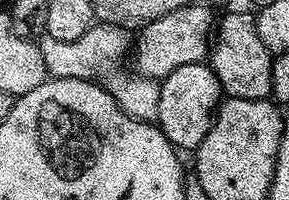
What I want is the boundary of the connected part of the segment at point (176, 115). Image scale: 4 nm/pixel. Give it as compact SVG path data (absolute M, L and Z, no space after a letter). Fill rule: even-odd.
M196 61L187 67L175 67L171 75L167 75L160 82L159 115L156 124L160 125L163 135L167 135L169 142L178 150L195 151L199 143L213 126L213 119L218 105L223 100L221 84L215 71L208 63Z

